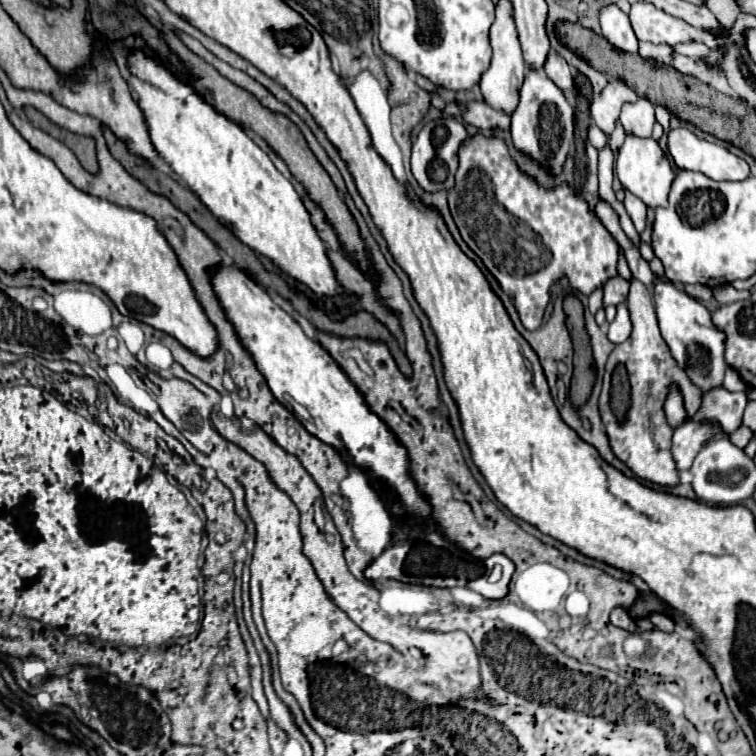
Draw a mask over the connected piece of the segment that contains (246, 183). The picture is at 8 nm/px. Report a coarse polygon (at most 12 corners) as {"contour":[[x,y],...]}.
{"contour":[[129,54],[159,156],[243,244],[343,292],[303,196],[233,120]]}

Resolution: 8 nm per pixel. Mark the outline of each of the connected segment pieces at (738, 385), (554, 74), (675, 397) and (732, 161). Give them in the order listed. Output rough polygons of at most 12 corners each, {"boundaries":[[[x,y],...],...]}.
{"boundaries":[[[733,368],[725,370],[723,386],[731,392],[745,392],[745,384]],[[551,50],[543,70],[573,102],[575,84],[567,60]],[[673,388],[665,402],[667,422],[673,428],[685,424],[683,398]],[[669,130],[669,154],[679,170],[711,180],[751,176],[743,158],[695,136]]]}

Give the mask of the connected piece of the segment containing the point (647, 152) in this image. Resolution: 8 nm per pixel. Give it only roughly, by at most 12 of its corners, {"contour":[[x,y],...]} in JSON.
{"contour":[[627,136],[615,172],[651,208],[673,176],[653,138]]}

